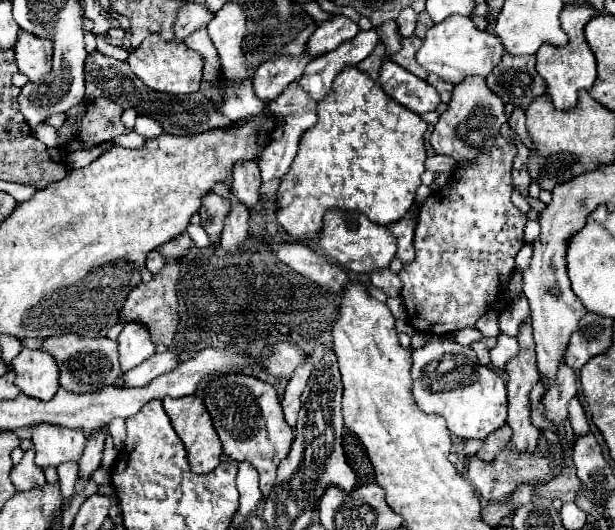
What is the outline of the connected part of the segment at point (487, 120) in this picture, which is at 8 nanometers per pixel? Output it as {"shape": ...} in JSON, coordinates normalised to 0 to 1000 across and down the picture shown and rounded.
{"shape":[[[767,143],[745,155],[735,170],[735,189],[728,208],[715,215],[712,234],[699,257],[699,272],[709,291],[735,294],[741,302],[764,302],[774,291],[797,283],[803,275],[803,260],[813,253],[813,238],[823,230],[820,192],[793,166],[787,143]]]}

